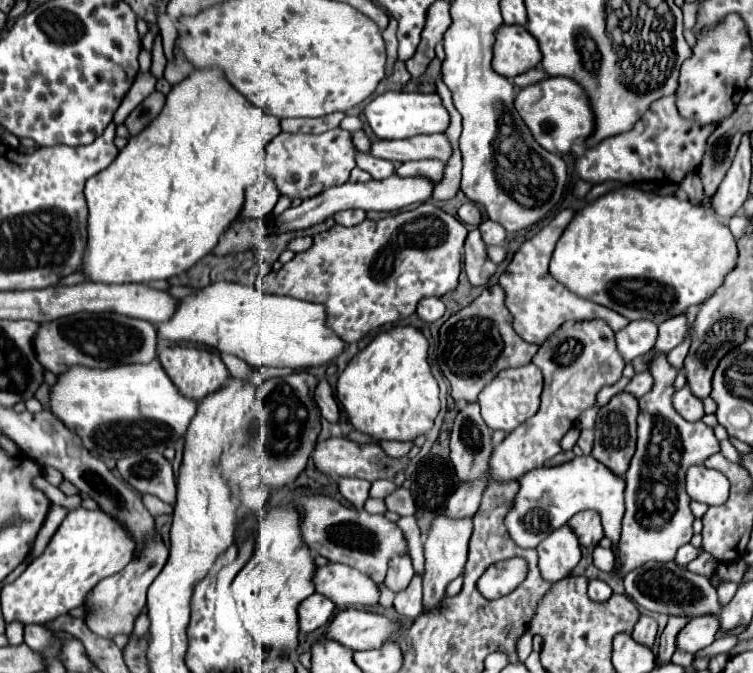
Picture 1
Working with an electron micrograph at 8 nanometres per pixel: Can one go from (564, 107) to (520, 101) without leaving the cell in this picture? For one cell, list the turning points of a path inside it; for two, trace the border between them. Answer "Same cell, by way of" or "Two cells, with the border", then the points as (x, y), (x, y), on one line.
Same cell, by way of (562, 102), (551, 111)

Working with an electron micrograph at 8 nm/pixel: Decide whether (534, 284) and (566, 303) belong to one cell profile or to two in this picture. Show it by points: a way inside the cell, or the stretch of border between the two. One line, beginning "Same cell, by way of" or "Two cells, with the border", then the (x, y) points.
Same cell, by way of (550, 294)

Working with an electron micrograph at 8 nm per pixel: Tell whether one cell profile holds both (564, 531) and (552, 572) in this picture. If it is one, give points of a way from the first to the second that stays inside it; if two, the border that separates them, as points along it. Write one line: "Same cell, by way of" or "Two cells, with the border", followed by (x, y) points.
Same cell, by way of (553, 563)

